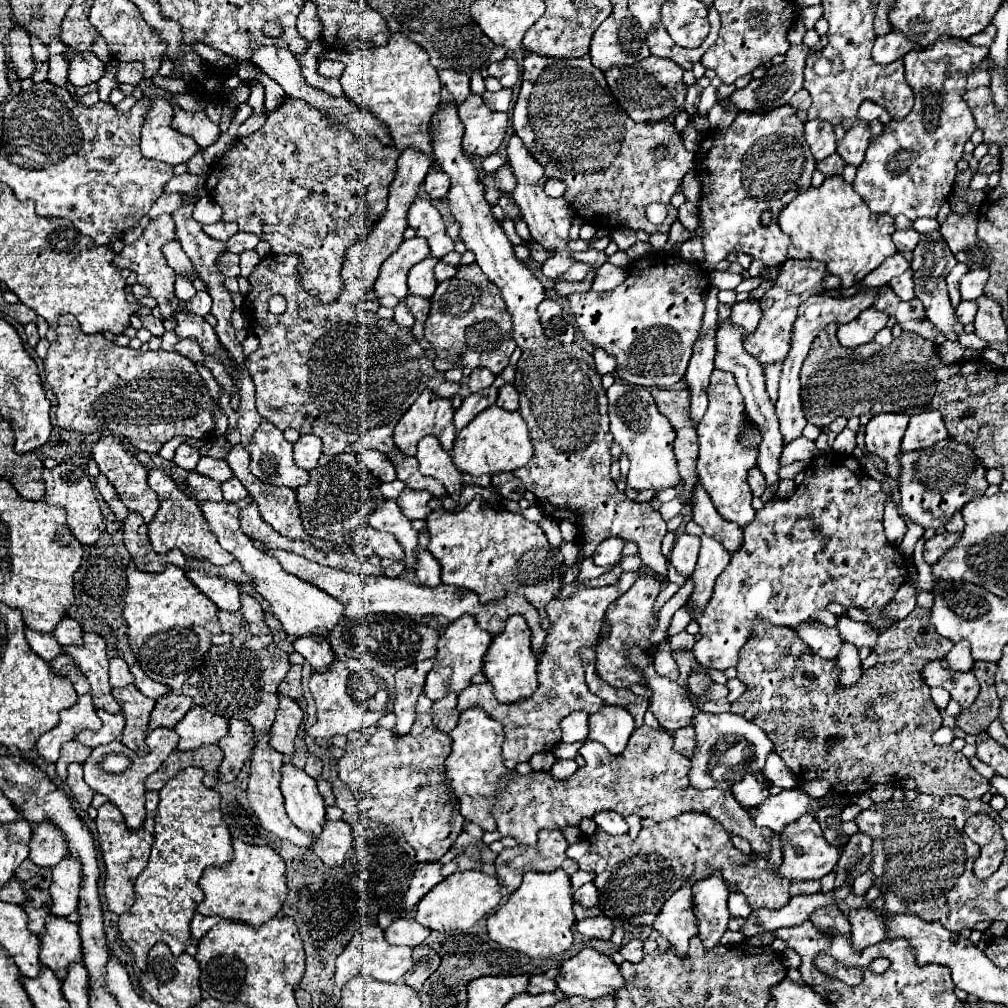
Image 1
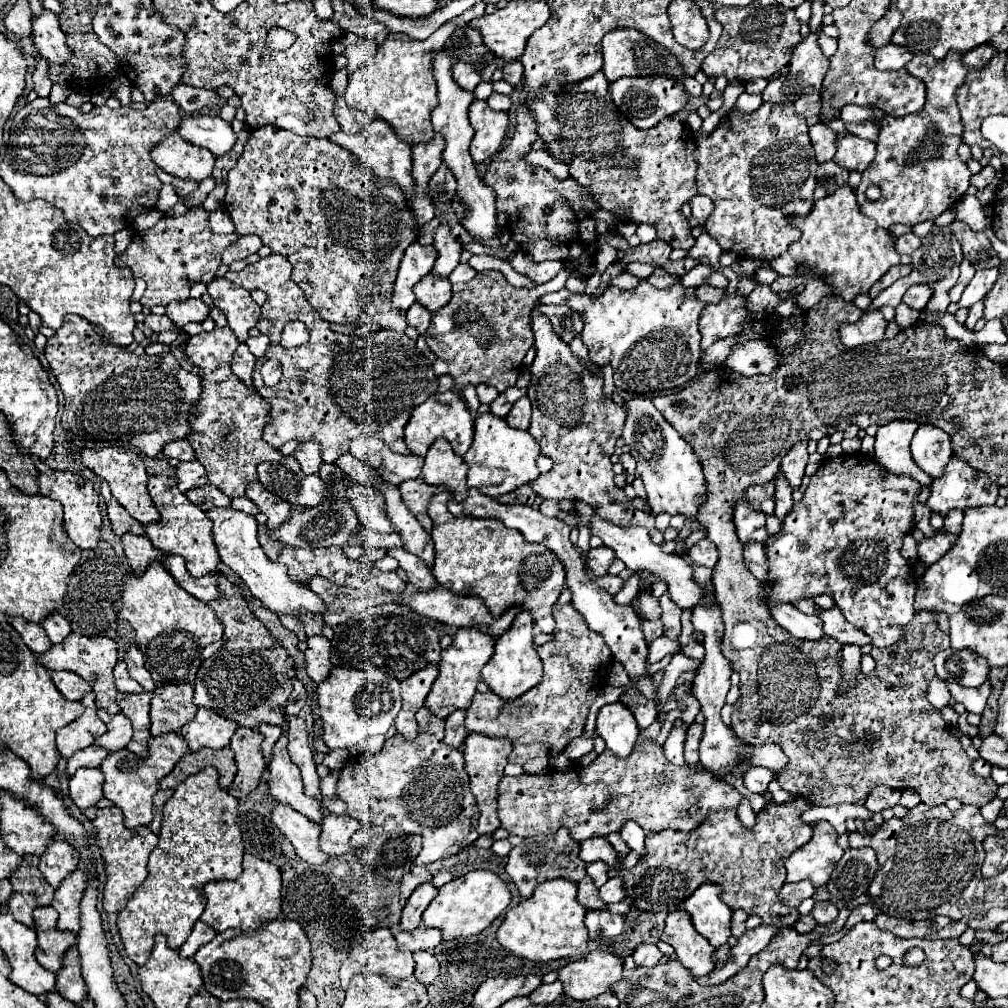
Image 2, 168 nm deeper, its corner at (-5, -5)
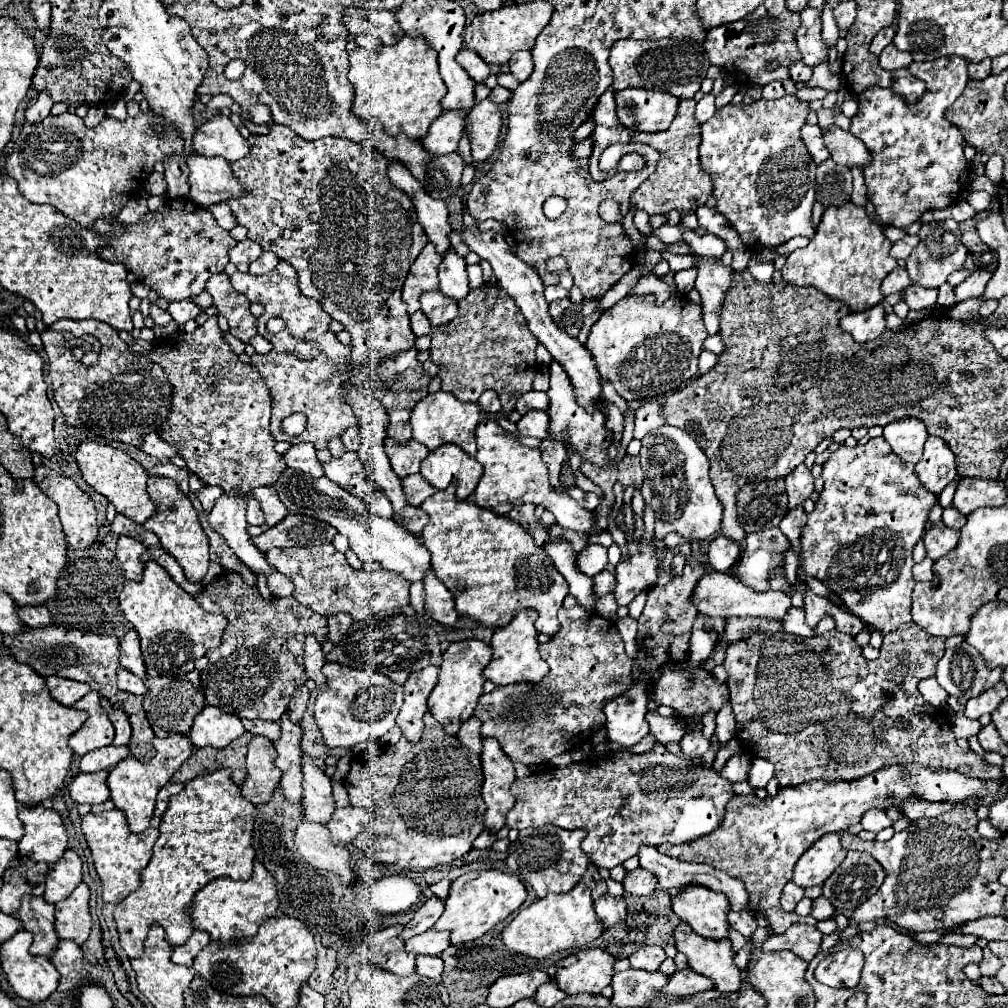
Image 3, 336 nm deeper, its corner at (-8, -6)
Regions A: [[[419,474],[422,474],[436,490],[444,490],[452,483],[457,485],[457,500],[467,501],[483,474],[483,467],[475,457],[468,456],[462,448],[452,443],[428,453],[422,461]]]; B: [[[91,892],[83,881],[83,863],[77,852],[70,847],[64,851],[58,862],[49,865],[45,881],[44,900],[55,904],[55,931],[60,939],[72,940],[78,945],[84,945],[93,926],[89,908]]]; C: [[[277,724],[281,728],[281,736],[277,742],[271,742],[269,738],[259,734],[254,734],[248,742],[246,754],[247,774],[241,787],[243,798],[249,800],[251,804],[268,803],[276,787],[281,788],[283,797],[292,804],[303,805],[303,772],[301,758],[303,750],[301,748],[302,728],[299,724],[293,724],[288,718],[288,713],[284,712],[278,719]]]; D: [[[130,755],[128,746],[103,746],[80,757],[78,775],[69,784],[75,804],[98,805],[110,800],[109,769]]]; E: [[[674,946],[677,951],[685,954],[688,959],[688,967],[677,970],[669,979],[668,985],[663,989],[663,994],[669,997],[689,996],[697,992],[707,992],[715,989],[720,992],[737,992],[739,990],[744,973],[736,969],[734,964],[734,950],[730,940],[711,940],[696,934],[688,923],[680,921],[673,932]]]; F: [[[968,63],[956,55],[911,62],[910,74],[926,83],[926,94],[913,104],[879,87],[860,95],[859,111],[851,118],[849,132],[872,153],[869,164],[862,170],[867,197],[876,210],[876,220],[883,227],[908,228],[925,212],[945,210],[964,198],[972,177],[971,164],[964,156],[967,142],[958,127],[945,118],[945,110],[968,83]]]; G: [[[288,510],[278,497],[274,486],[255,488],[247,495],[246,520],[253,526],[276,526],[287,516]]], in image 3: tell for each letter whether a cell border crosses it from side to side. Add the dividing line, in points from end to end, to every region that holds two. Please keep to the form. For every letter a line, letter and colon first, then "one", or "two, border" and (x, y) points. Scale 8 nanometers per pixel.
A: one
B: two, border (82, 881), (68, 895), (55, 905)
C: two, border (273, 742), (276, 753), (274, 764), (281, 771), (278, 782), (279, 786)
D: two, border (108, 770), (100, 769), (79, 773)
E: two, border (688, 967), (704, 975), (715, 988)
F: one
G: two, border (250, 495), (259, 504), (266, 523)

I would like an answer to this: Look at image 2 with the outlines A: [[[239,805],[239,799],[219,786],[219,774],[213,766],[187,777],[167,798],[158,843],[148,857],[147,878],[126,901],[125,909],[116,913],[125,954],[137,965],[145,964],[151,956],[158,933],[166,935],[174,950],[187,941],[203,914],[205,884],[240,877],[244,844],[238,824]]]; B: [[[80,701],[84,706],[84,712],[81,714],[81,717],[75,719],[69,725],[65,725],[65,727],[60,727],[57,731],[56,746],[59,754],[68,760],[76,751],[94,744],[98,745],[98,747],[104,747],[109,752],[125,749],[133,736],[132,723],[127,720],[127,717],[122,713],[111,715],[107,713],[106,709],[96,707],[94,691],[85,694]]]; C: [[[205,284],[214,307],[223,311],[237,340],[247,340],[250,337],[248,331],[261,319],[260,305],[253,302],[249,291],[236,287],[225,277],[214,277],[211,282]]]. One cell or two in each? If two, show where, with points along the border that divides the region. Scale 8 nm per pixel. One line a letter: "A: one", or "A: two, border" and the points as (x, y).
A: one
B: two, border (98, 708), (97, 715), (105, 725), (106, 731), (94, 743)
C: one

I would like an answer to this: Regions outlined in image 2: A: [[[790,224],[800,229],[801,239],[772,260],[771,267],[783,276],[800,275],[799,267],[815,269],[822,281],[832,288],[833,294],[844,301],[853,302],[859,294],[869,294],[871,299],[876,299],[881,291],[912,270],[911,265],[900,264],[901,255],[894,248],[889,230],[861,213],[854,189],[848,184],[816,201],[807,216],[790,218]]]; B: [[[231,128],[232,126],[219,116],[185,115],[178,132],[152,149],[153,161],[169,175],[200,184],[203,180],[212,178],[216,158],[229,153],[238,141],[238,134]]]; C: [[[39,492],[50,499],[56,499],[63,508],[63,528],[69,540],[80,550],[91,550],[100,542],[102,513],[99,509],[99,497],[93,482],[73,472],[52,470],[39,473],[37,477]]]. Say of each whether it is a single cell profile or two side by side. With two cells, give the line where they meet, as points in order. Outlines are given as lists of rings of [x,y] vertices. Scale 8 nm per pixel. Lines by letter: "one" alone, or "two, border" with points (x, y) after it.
A: two, border (900, 264), (891, 266), (870, 287), (868, 293)
B: two, border (177, 134), (180, 134), (190, 144), (206, 148), (215, 158)
C: one

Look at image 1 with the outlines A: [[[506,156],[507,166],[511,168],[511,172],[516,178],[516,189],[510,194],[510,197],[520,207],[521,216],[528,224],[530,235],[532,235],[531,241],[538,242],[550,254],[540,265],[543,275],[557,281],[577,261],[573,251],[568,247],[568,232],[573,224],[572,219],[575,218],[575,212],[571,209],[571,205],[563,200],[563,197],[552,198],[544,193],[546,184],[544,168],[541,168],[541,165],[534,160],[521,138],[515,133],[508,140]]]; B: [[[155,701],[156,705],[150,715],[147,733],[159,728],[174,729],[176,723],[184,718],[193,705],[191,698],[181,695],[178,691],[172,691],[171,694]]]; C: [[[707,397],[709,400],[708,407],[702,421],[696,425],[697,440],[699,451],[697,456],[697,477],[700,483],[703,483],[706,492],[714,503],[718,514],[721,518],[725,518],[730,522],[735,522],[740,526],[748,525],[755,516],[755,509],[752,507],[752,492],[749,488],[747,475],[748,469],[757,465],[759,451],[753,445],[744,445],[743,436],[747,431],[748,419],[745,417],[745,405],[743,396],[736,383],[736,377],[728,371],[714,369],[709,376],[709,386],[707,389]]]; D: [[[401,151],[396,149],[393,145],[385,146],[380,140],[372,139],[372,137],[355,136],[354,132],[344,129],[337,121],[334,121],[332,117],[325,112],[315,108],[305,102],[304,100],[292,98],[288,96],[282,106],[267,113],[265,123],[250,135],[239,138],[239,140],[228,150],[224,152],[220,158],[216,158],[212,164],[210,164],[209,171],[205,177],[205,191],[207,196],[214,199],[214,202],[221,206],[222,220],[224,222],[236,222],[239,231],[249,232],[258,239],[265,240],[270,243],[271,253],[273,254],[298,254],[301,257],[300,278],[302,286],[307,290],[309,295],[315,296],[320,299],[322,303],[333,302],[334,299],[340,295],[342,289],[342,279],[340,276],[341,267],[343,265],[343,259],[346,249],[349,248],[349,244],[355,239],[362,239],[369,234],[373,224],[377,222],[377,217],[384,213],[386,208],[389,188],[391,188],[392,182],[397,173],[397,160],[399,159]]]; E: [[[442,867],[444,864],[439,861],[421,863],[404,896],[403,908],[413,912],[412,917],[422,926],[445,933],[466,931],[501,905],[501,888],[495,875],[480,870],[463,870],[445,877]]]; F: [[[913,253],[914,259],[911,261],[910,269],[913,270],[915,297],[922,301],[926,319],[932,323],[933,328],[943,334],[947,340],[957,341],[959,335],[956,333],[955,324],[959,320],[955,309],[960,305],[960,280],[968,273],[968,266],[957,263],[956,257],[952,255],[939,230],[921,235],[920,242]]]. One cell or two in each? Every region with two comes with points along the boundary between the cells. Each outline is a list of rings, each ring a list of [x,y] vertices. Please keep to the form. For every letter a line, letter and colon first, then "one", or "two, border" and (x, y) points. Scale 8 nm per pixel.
A: one
B: one
C: one
D: one
E: two, border (445, 877), (415, 905), (413, 912)
F: two, border (956, 262), (945, 276), (949, 303), (955, 308)

